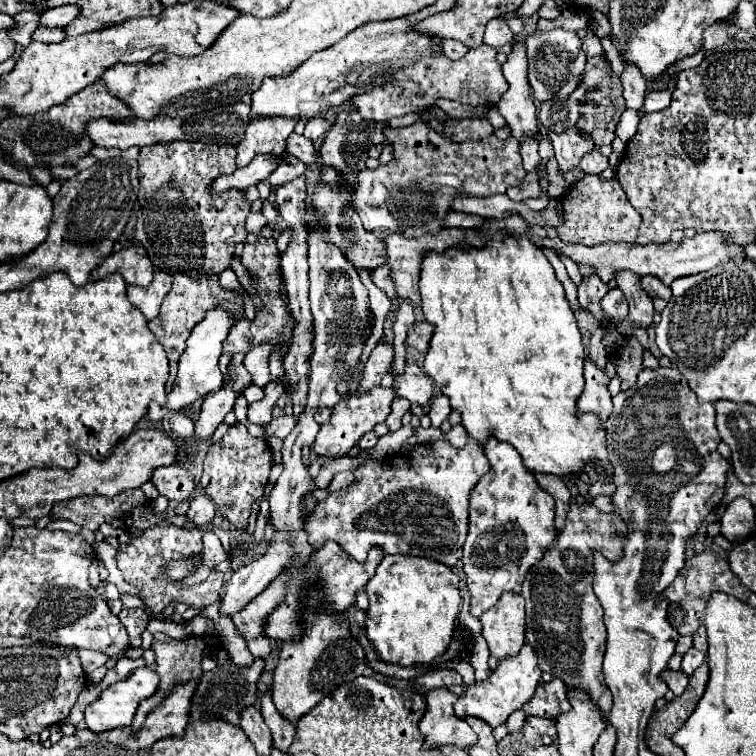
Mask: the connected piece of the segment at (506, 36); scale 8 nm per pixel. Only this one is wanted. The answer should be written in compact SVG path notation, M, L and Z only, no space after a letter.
M496 18L496 20L490 20L486 24L484 44L492 46L492 48L500 48L504 44L510 44L512 40L514 40L514 32L508 28L504 18Z

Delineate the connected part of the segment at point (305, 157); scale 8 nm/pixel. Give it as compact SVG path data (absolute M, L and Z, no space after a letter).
M292 134L288 138L288 148L286 148L288 154L300 158L304 164L314 164L316 162L316 150L314 146L310 144L308 138L304 136L298 136L298 134Z

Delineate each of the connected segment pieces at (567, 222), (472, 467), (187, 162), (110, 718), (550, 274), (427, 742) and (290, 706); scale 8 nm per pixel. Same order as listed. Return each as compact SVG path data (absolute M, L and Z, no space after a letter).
M586 174L580 182L576 182L570 192L564 196L562 200L564 204L564 224L558 228L558 238L564 242L582 242L588 246L594 246L598 242L634 242L636 240L636 232L640 226L640 214L628 204L628 198L624 194L624 190L620 188L618 180L602 180L598 176Z
M436 440L422 444L412 452L394 454L384 460L368 460L354 470L354 484L330 492L322 502L318 502L314 514L306 520L308 542L314 550L320 550L324 542L334 540L358 562L364 562L370 548L376 546L386 554L406 554L406 556L424 556L436 562L454 568L462 556L462 546L468 534L468 510L470 510L470 492L478 480L490 470L490 464L484 456L484 450L468 440L464 448L454 448L448 440Z
M170 142L140 148L138 172L140 172L140 196L138 196L138 224L136 240L146 248L156 270L176 274L188 272L190 276L220 274L230 268L230 260L236 254L236 246L246 240L246 216L250 214L250 202L244 192L230 188L222 194L210 194L212 180L236 170L236 148L204 142Z
M138 668L134 670L126 680L118 680L116 684L108 686L106 690L102 690L102 694L86 708L86 724L92 732L106 732L112 728L126 728L132 724L132 718L136 714L138 704L144 698L150 698L156 688L160 684L160 678L154 670L150 668Z
M512 214L504 220L488 220L484 228L490 232L508 228L520 238L506 238L504 242L492 242L484 248L456 246L448 248L444 254L428 252L424 256L420 274L422 310L426 320L436 326L430 350L424 358L424 372L434 380L440 392L450 398L452 410L462 416L460 424L480 446L494 436L518 450L528 472L554 474L562 480L574 480L586 466L602 462L602 470L608 474L604 482L612 482L604 424L596 414L580 412L576 406L584 388L582 364L586 352L574 312L566 302L564 288L552 264L544 252L524 236L526 224L520 216Z
M434 688L426 694L426 716L420 720L420 732L424 736L424 750L454 744L458 748L470 748L476 742L476 732L466 720L454 714L456 696L448 688Z
M308 610L306 618L304 618L304 636L302 636L302 640L300 642L282 642L280 660L278 660L278 666L274 670L274 682L272 682L272 702L274 702L276 710L296 726L296 722L306 712L310 712L324 696L328 696L340 684L346 684L346 682L350 682L350 680L354 680L358 676L370 676L370 678L376 678L380 682L390 680L388 676L378 674L372 668L366 668L364 650L356 640L352 640L348 624L342 618L336 620L336 614L322 614L320 610L314 610L314 612Z

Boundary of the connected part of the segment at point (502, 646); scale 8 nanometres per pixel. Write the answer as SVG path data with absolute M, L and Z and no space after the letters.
M506 592L496 610L484 612L480 616L482 636L488 642L490 654L498 660L516 656L525 643L526 631L525 600L520 594Z

